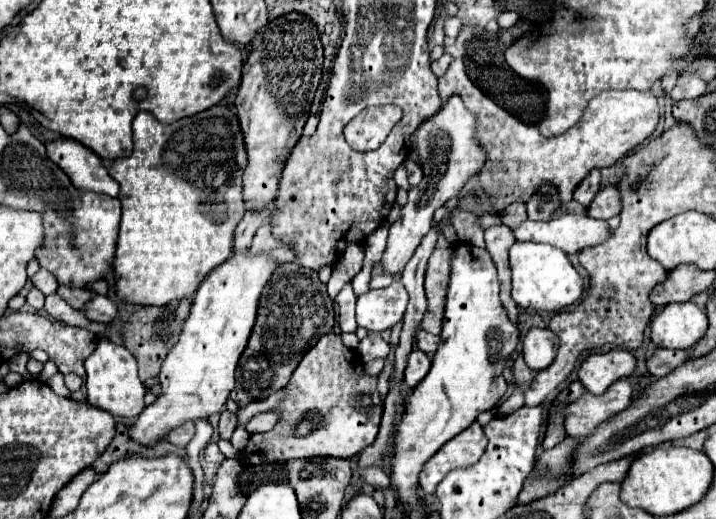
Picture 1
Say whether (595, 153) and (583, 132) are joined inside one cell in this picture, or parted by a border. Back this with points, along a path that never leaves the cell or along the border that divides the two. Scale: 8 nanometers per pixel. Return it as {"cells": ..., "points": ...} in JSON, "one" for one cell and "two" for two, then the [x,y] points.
{"cells":"one","points":[[595,147]]}

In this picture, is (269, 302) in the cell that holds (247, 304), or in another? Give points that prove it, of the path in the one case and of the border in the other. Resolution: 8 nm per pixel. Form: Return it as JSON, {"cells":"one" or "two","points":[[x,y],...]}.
{"cells":"two","points":[[240,358],[256,322],[258,301],[262,294],[262,289],[266,286],[267,280],[270,280],[271,274],[278,268],[278,264]]}

